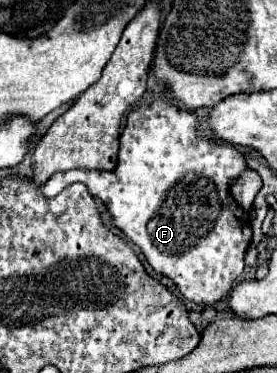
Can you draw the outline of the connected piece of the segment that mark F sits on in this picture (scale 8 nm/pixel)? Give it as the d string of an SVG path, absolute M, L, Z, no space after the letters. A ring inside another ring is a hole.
M156 100L150 106L136 108L128 114L120 136L120 154L114 172L58 172L44 188L40 186L40 192L48 198L56 196L64 188L64 178L86 184L88 192L106 204L114 226L140 246L156 274L170 278L184 298L196 304L214 306L218 300L228 296L240 278L244 256L252 240L250 216L236 206L228 188L228 182L244 172L244 168L244 154L240 154L232 144L218 144L198 134L198 118L194 112L174 106L170 100Z

